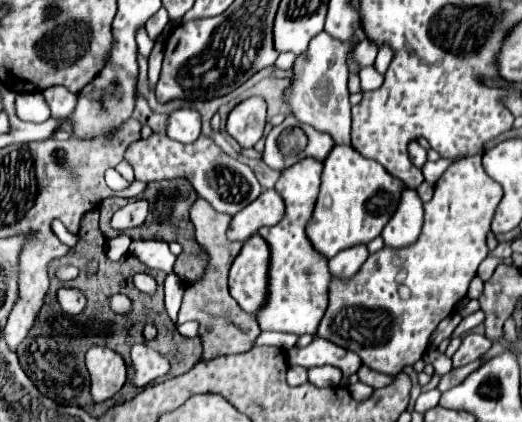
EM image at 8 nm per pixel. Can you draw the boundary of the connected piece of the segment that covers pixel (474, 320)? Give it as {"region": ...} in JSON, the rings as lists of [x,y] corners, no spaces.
{"region":[[[478,310],[467,317],[463,318],[461,323],[458,327],[454,330],[453,334],[451,335],[452,338],[454,337],[461,337],[463,333],[470,331],[477,325],[481,324],[485,319],[485,314],[482,310]]]}

